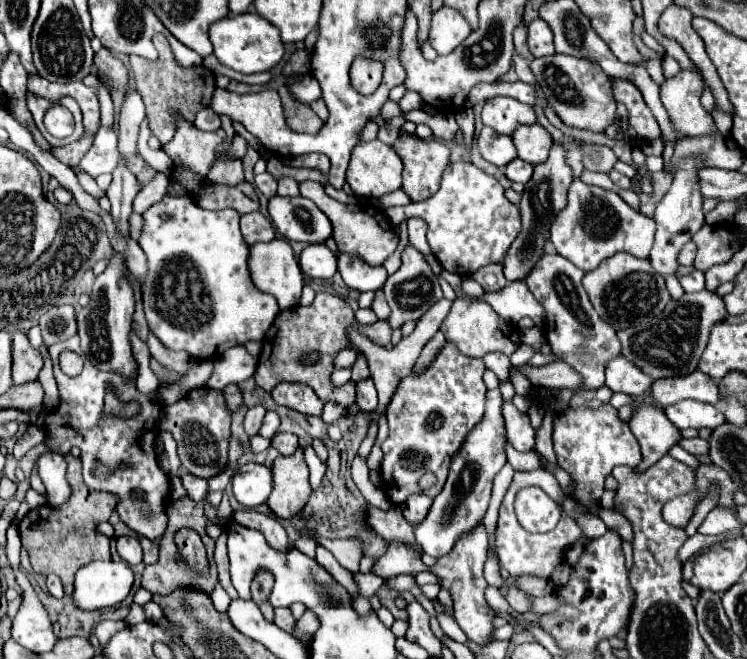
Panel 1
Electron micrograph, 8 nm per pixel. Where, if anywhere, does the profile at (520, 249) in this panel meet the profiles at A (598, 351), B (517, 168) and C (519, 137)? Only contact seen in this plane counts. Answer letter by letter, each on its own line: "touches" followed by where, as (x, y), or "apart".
A: touches (534, 267)
B: touches (532, 175)
C: touches (548, 156)

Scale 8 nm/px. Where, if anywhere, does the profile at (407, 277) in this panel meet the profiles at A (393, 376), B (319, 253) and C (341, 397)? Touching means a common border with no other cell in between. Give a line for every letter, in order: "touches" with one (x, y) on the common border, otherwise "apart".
A: touches (430, 307)
B: apart
C: touches (388, 325)

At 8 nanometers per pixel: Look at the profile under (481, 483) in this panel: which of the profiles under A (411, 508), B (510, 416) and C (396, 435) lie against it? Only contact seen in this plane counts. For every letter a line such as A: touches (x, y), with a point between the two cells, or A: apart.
A: touches (425, 514)
B: touches (503, 421)
C: touches (462, 443)

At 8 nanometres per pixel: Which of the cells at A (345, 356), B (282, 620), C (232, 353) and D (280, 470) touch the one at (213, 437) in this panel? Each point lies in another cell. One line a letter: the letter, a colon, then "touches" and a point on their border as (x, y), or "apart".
A: apart
B: apart
C: touches (214, 388)
D: apart

